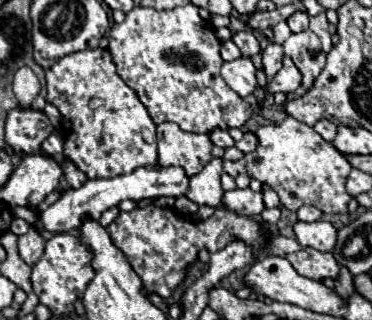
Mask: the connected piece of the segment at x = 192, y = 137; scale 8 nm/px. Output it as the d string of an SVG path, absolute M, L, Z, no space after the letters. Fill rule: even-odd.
M161 123L157 125L157 145L159 145L159 161L157 167L181 167L187 177L199 173L211 159L213 143L209 135L187 133L177 123Z

